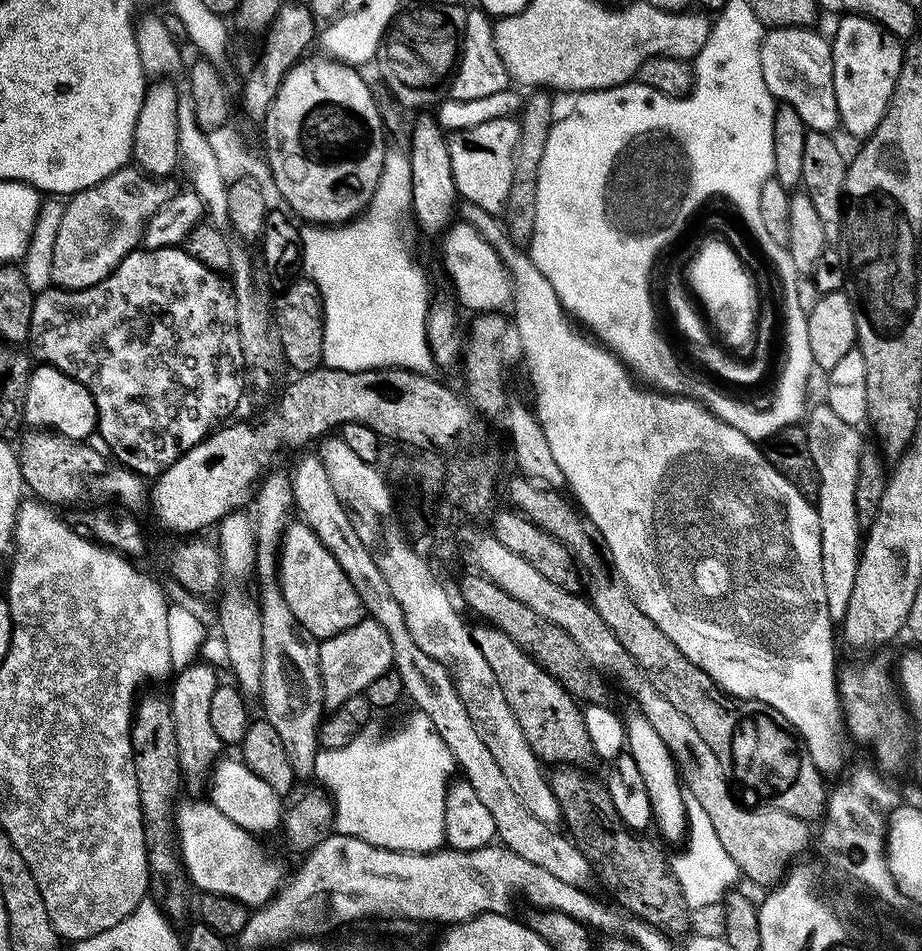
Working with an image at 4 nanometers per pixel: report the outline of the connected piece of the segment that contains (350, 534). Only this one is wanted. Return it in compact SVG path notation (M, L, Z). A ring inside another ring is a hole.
M312 454L300 459L290 470L289 477L293 507L296 514L298 510L299 521L314 530L319 541L337 558L342 569L348 569L347 577L354 590L358 591L365 613L376 620L378 626L386 630L386 634L390 634L392 662L394 670L402 678L405 697L420 707L417 709L431 722L442 742L446 742L455 767L464 771L463 779L472 787L472 792L478 794L482 806L490 810L492 826L499 843L514 850L514 854L522 854L526 862L542 866L542 870L554 874L554 878L561 882L570 882L570 886L584 888L587 880L594 876L590 862L563 831L546 826L546 822L538 822L538 818L534 818L534 814L530 814L530 810L518 802L498 762L494 762L490 749L483 744L482 738L478 738L478 730L474 730L474 722L470 722L470 714L466 714L466 706L462 706L462 698L458 698L458 690L450 674L414 643L414 637L406 627L406 618L402 615L402 606L398 605L398 600L382 577L375 553L362 542L351 513L335 494L319 457Z

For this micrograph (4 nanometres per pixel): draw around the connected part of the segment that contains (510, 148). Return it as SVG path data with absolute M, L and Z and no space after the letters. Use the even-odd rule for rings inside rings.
M503 116L448 136L450 170L459 197L482 207L494 217L499 217L507 206L506 195L514 178L519 130L519 119Z

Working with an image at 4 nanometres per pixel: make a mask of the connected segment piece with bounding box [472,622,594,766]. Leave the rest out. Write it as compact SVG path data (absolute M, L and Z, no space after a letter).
M481 622L472 628L472 637L478 650L482 650L482 658L490 662L490 670L494 670L498 686L502 686L502 695L510 702L510 710L514 710L514 718L518 718L518 726L522 726L522 734L526 734L526 742L530 742L537 758L541 762L549 760L552 766L588 766L584 764L594 760L594 749L576 697L570 695L538 661L527 656L514 638L502 634L500 628Z

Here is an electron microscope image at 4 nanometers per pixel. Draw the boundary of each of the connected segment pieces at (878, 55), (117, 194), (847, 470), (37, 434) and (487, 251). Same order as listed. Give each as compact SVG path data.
M844 14L836 24L836 37L831 37L834 62L834 98L838 98L840 128L852 136L867 138L882 122L882 114L894 94L898 70L902 70L905 45L901 37L887 32L869 16Z
M125 166L114 174L102 178L94 186L81 192L73 192L63 205L61 222L58 223L57 238L54 240L53 264L50 266L51 283L57 289L77 292L79 288L89 288L102 282L117 268L130 253L141 247L144 228L148 219L168 200L170 189L167 183L145 176L135 166Z
M821 406L814 414L812 412L807 417L807 424L806 452L814 472L820 475L814 507L822 538L822 587L826 589L826 610L830 610L830 618L840 622L846 614L846 606L850 606L850 593L854 590L854 574L858 574L862 547L862 521L856 515L854 502L854 486L858 482L862 459L861 429L838 418L827 406Z
M28 430L28 433L18 444L18 459L20 461L20 476L24 480L27 491L32 491L40 500L48 504L82 504L78 506L108 506L113 500L124 508L129 508L129 513L135 514L140 507L146 504L146 484L141 477L122 464L115 462L108 464L104 456L96 448L91 448L91 443L69 440L68 437L59 435L51 430Z
M465 222L453 223L443 233L442 239L440 256L444 259L445 274L452 279L452 288L457 296L455 299L461 305L464 303L472 314L503 309L512 298L512 279L494 247L480 236L474 225Z

